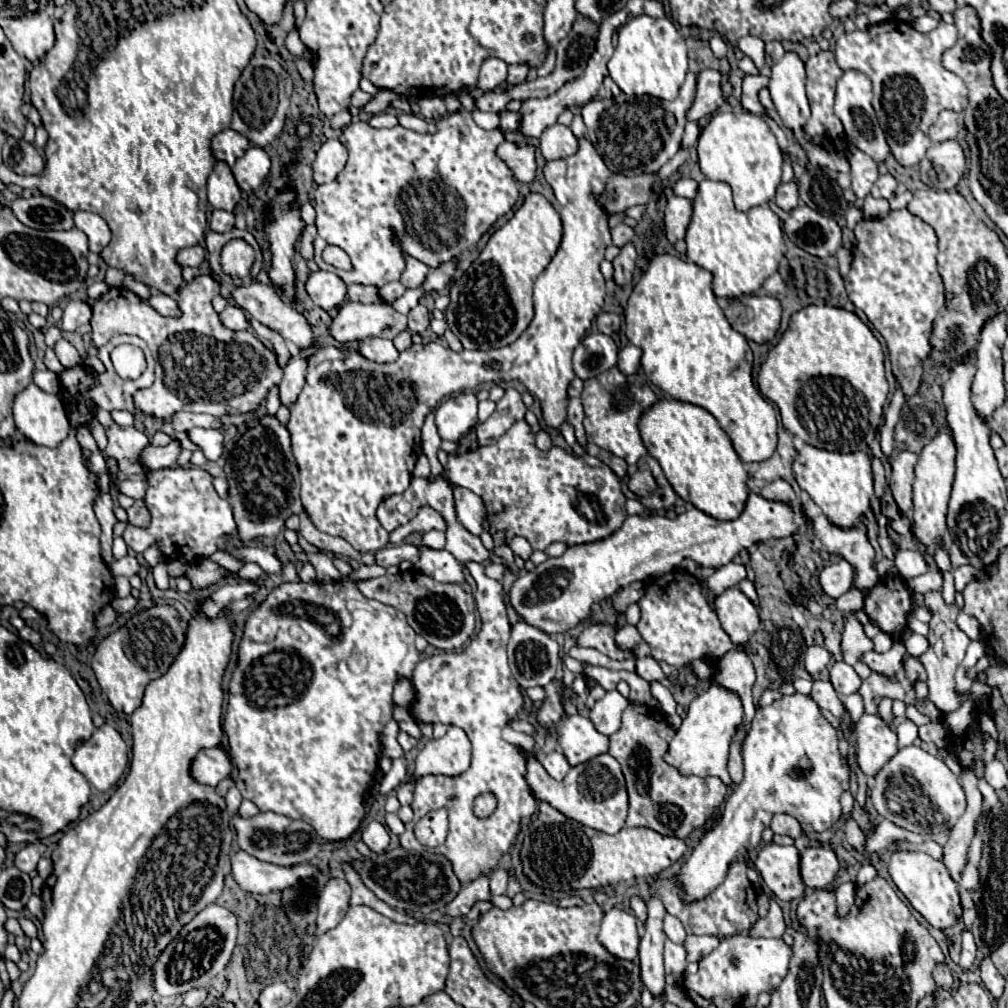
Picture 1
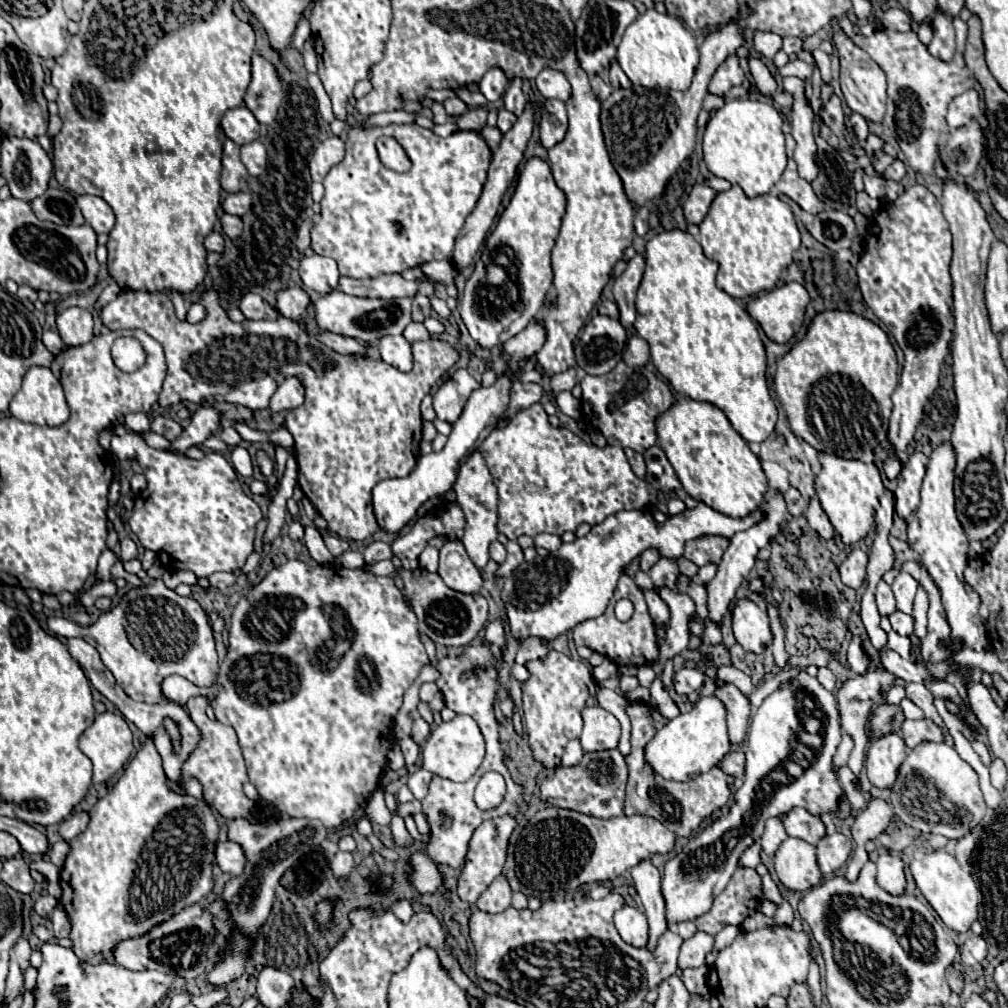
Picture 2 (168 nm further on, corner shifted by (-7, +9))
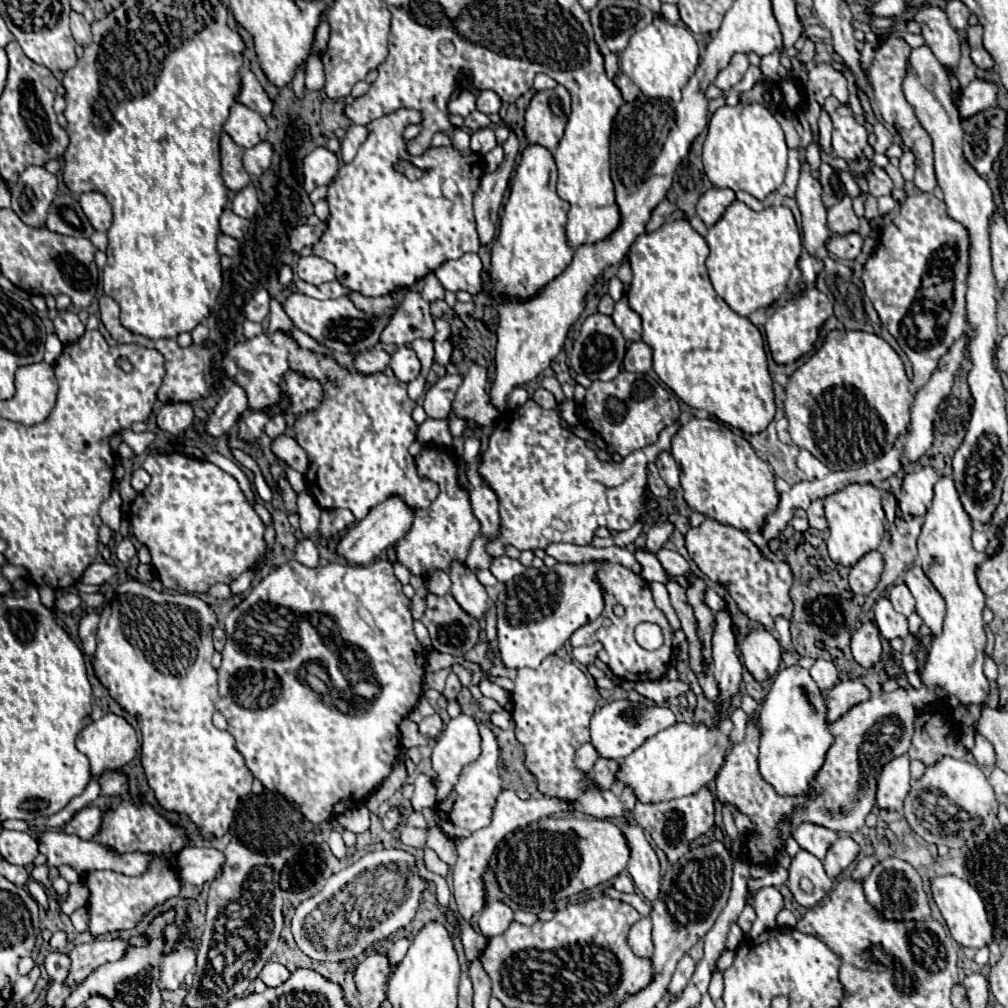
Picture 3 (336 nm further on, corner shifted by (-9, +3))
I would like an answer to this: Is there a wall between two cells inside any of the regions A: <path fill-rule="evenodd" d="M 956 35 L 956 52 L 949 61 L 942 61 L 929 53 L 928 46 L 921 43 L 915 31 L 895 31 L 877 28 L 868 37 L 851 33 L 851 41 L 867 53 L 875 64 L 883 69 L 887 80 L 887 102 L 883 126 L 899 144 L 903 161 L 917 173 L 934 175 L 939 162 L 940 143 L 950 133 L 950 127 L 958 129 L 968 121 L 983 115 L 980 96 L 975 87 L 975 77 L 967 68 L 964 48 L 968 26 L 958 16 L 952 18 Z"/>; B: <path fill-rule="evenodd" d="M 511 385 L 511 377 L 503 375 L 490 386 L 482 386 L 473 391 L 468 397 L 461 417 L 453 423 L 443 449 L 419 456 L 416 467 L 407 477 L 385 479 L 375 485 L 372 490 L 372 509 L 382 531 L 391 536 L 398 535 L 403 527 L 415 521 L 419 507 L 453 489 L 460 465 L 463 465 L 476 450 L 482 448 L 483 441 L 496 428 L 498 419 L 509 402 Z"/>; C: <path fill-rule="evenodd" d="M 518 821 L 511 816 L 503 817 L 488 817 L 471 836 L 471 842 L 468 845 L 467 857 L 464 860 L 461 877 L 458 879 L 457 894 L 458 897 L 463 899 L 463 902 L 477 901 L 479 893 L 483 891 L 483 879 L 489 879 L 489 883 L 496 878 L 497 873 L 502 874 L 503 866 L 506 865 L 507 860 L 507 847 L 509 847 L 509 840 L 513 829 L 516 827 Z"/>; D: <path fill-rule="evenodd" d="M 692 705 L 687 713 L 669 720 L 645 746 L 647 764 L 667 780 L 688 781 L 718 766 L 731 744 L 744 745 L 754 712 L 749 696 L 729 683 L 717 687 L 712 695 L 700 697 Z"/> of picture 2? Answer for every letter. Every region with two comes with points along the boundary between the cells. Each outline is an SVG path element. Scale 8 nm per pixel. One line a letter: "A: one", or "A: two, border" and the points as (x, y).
A: two, border (972, 89), (968, 88), (960, 92), (949, 102), (945, 114), (945, 122), (949, 127)
B: one
C: one
D: two, border (714, 693), (726, 708), (727, 733), (732, 743)

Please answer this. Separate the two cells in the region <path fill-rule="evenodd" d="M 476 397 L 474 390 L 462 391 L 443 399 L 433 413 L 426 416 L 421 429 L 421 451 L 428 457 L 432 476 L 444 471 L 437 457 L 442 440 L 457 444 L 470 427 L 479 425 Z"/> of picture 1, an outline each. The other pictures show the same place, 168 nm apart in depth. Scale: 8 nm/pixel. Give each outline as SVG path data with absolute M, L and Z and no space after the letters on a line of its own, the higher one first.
M462 391L443 399L433 413L438 434L442 440L457 444L470 427L479 425L477 418L478 403L476 392Z
M430 413L426 416L421 429L421 451L428 457L432 476L444 471L437 457L441 443L442 439L438 434L434 413Z

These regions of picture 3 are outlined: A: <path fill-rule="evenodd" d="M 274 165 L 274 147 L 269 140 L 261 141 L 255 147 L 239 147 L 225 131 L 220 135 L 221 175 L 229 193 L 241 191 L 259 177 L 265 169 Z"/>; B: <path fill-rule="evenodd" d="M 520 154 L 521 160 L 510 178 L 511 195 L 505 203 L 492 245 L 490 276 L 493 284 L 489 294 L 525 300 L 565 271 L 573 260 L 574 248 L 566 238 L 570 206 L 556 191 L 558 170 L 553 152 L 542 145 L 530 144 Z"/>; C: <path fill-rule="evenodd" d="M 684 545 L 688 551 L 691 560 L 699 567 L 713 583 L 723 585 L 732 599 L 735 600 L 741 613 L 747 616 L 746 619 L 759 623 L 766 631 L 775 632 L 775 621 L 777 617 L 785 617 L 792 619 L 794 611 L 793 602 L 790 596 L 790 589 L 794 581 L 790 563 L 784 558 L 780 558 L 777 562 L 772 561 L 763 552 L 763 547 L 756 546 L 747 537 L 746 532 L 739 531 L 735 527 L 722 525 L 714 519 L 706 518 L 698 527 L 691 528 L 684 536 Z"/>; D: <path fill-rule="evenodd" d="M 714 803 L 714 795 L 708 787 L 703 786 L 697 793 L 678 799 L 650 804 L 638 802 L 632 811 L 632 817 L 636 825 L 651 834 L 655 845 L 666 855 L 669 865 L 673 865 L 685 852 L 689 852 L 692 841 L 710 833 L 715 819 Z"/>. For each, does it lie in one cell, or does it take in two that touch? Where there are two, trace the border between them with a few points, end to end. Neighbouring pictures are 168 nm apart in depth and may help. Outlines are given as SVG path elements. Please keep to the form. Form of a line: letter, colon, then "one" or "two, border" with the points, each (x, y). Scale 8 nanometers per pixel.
A: two, border (245, 148), (242, 152), (241, 162), (244, 170), (251, 178)
B: one
C: one
D: one

